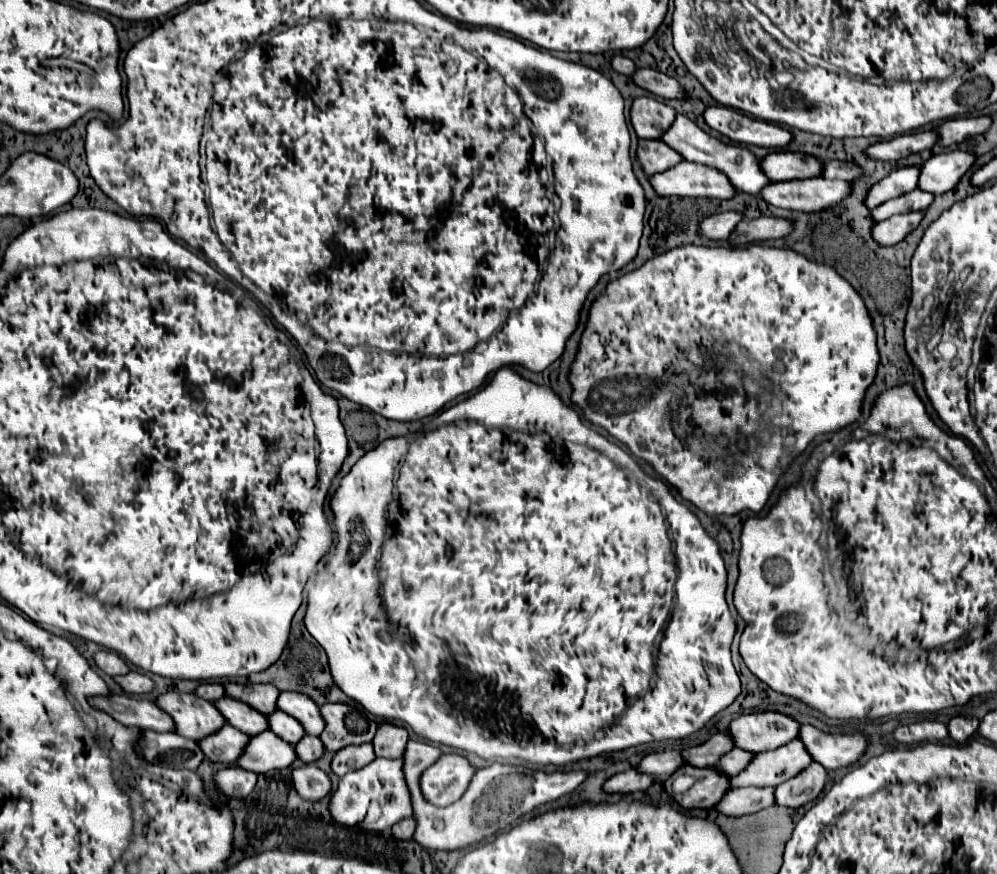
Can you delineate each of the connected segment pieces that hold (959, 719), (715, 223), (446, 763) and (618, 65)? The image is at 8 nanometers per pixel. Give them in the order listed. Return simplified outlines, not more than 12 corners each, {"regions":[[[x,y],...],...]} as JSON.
{"regions":[[[955,716],[949,736],[955,742],[969,740],[979,728],[979,718]],[[719,212],[699,224],[711,240],[725,240],[743,220],[741,212]],[[443,754],[421,776],[435,806],[465,794],[477,768]],[[613,56],[613,70],[633,76],[635,62],[625,56]]]}

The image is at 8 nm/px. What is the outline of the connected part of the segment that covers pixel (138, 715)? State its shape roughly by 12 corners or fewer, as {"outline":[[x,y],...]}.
{"outline":[[127,694],[93,698],[125,726],[175,732],[169,714]]}

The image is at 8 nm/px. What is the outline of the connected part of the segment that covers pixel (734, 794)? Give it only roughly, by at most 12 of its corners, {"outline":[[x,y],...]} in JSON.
{"outline":[[773,786],[733,788],[717,810],[727,816],[775,804]]}

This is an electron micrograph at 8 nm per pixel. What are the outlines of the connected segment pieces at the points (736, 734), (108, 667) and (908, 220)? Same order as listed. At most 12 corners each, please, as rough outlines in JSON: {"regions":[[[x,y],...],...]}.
{"regions":[[[771,710],[729,726],[735,746],[753,754],[797,738],[801,724]],[[115,652],[95,654],[95,662],[109,676],[129,672],[125,660]],[[925,212],[891,216],[873,226],[873,238],[883,246],[901,242]]]}

